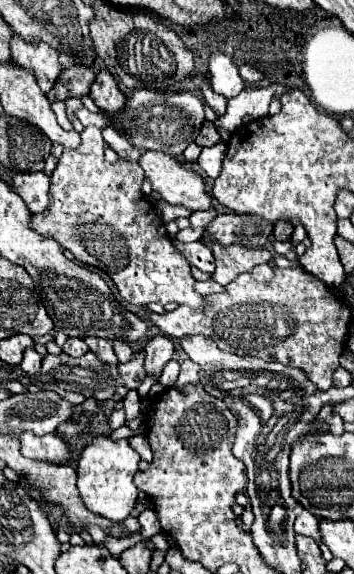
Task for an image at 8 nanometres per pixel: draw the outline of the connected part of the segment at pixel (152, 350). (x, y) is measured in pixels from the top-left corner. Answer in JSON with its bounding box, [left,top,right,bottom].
[144,335,174,377]

